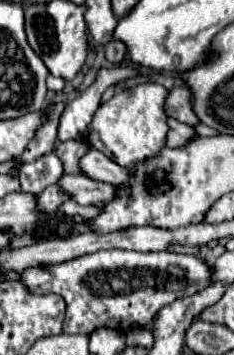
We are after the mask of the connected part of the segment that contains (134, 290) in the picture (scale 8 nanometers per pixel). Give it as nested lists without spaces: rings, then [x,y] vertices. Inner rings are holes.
[[[102,249],[60,265],[26,269],[22,273],[22,283],[30,293],[44,295],[52,291],[64,297],[64,333],[90,335],[102,327],[114,329],[114,321],[118,329],[128,333],[130,327],[144,327],[152,331],[158,311],[176,299],[204,291],[210,285],[210,273],[214,273],[214,265],[192,253],[140,253],[126,249]]]

